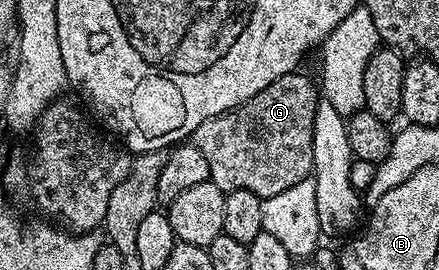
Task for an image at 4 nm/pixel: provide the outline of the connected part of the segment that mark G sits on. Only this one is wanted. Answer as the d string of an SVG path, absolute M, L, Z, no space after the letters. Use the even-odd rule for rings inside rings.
M297 70L290 74L282 74L266 86L266 90L258 90L254 98L246 98L236 108L218 114L214 118L206 118L202 126L192 133L191 143L202 150L206 157L206 166L210 166L210 178L226 194L234 190L250 190L261 198L281 194L289 190L290 186L300 183L312 175L312 159L314 158L314 114L318 102L322 99L321 93L312 85L308 76Z

